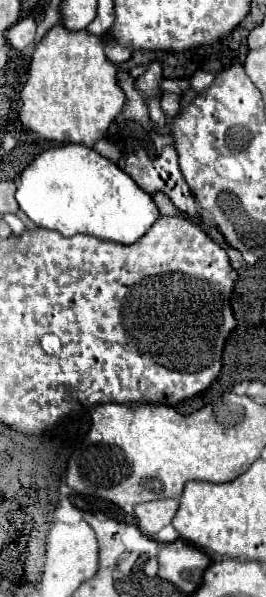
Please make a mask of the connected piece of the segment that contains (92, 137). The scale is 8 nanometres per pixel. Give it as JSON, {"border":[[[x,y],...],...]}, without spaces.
{"border":[[[55,24],[37,44],[29,66],[29,78],[25,82],[25,88],[21,90],[21,100],[23,100],[23,108],[19,112],[19,120],[25,128],[57,144],[77,142],[87,146],[93,146],[97,140],[105,136],[109,124],[123,110],[125,104],[123,92],[117,86],[117,66],[111,64],[111,60],[107,60],[101,38],[89,34],[87,30],[67,32],[63,24]]]}

